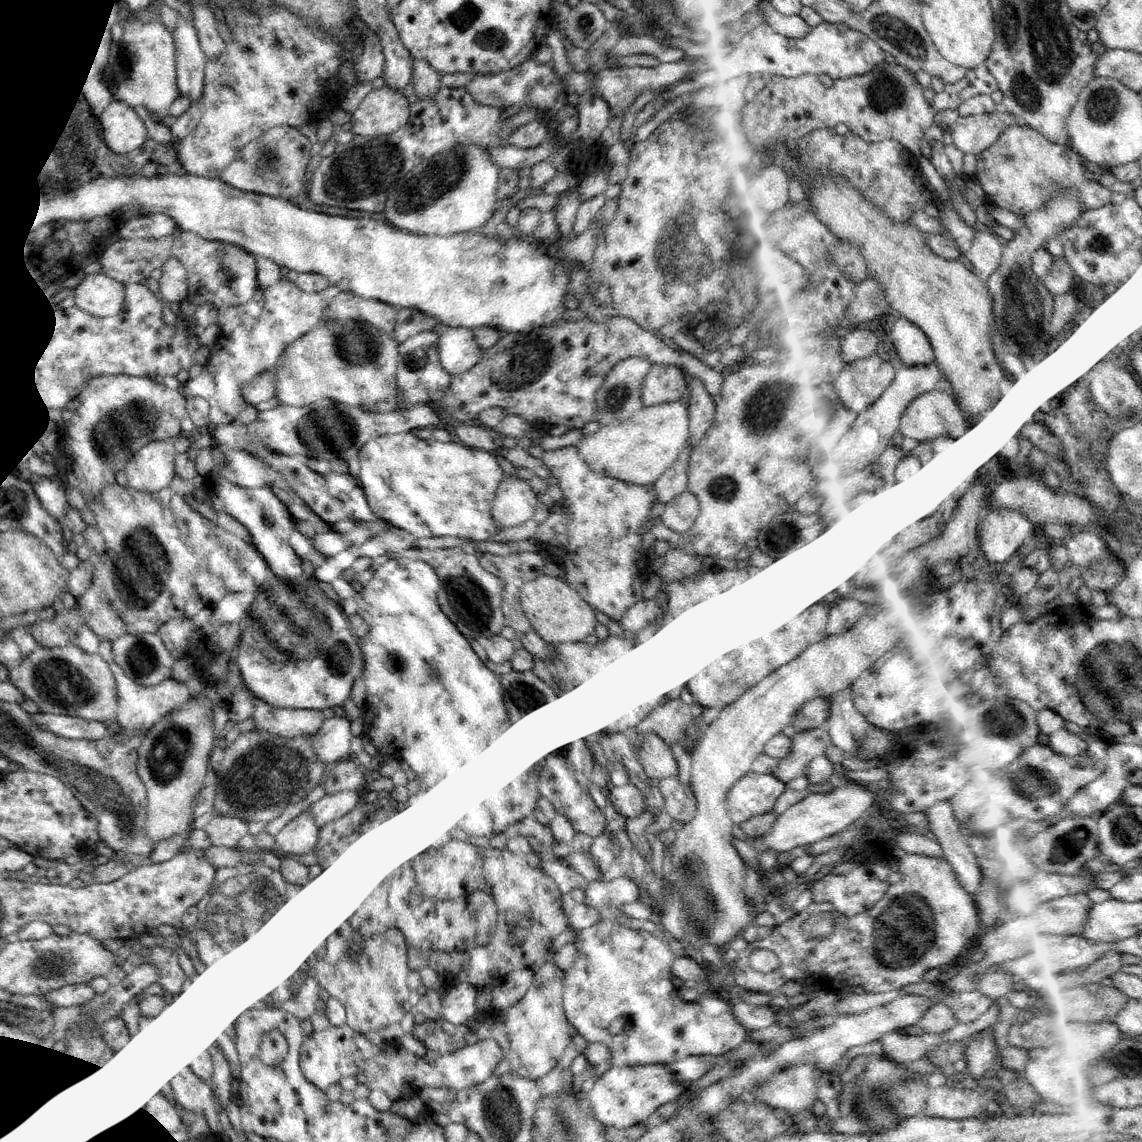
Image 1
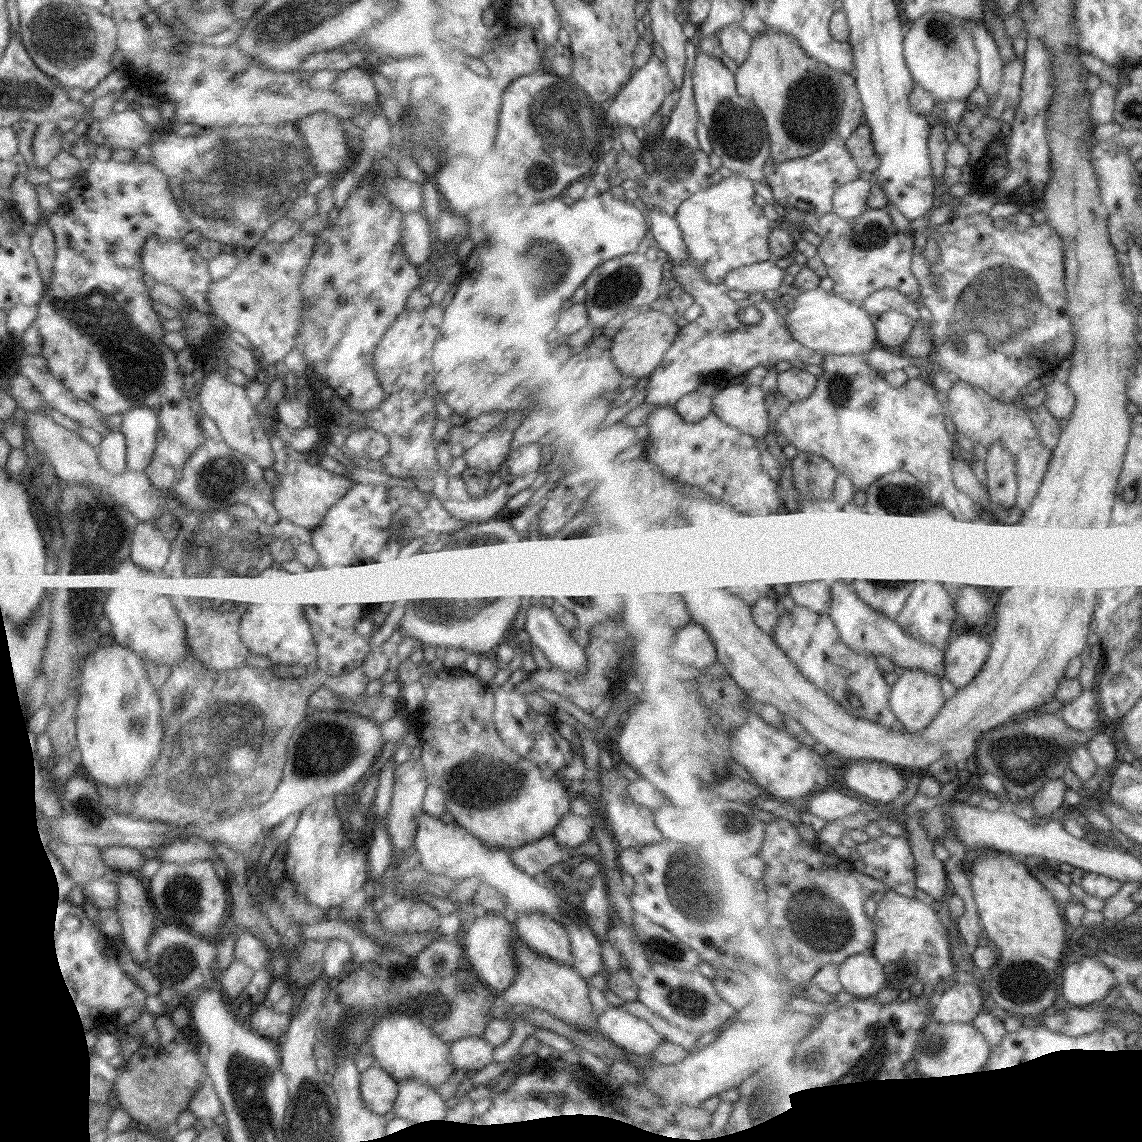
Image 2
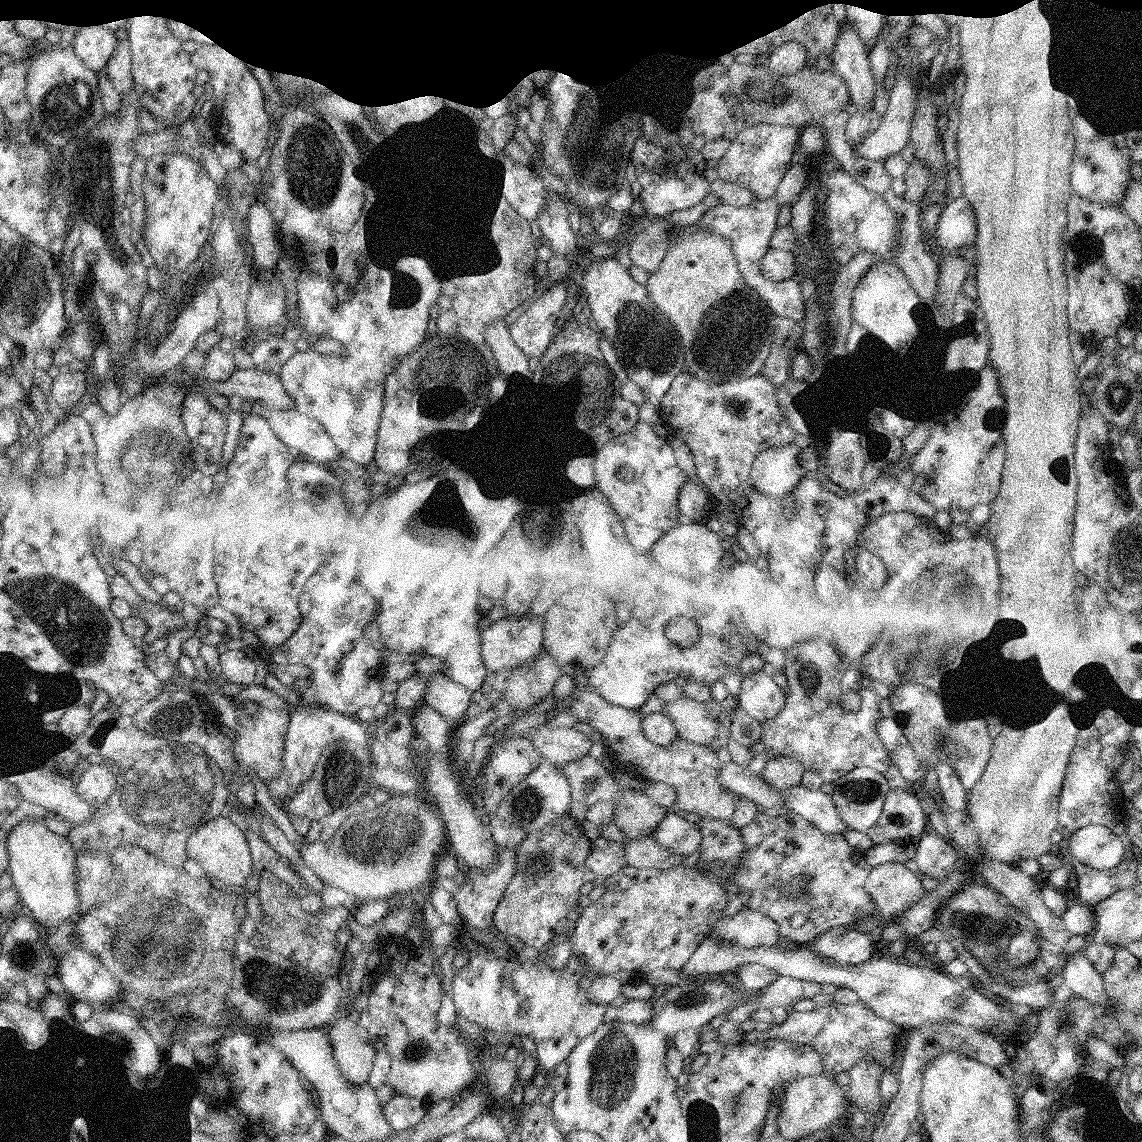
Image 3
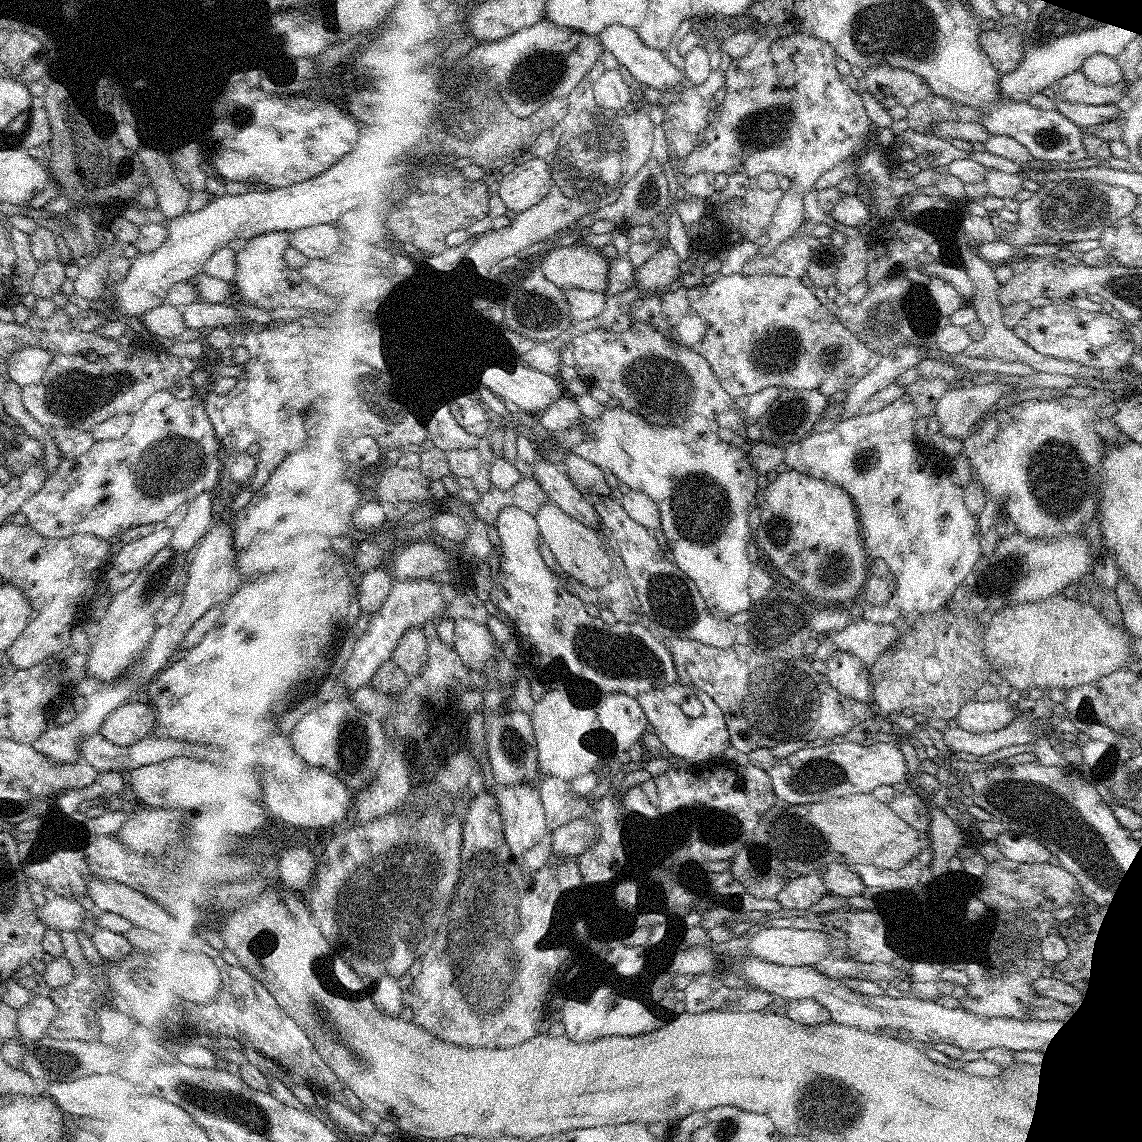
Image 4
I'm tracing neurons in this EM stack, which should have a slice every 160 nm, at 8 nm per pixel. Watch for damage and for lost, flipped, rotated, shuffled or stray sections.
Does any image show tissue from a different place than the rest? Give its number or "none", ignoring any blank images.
none

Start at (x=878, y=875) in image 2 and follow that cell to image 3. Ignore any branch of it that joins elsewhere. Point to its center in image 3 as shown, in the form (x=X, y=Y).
(x=845, y=1033)

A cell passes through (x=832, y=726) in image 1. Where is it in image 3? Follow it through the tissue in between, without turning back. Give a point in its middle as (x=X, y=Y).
(x=678, y=835)

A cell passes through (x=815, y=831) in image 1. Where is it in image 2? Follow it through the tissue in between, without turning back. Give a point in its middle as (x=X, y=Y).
(x=562, y=651)

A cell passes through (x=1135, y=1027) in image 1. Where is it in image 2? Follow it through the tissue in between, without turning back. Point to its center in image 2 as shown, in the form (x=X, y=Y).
(x=468, y=1054)

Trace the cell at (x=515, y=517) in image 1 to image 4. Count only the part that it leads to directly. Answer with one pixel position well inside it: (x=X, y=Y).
(x=622, y=718)

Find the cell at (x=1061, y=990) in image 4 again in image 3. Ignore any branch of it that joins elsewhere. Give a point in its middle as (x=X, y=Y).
(x=849, y=58)

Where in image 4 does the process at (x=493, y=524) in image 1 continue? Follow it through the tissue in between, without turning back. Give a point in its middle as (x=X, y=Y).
(x=701, y=739)

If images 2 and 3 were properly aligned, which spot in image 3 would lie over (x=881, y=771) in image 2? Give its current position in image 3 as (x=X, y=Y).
(x=841, y=939)

